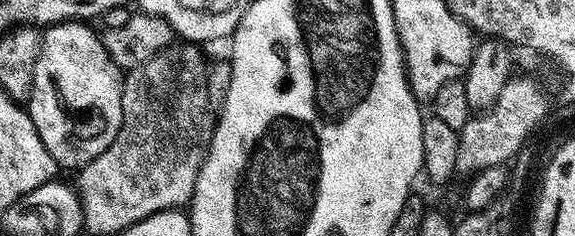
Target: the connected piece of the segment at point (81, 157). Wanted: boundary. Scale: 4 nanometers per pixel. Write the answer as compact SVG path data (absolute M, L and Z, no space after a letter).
M70 21L54 23L44 28L41 52L35 62L34 85L27 102L29 116L43 145L47 145L47 153L51 153L61 169L80 169L99 157L99 153L103 153L103 149L107 149L111 141L115 141L115 133L119 133L123 121L123 72L111 61L99 35L89 27L92 26L85 21Z

